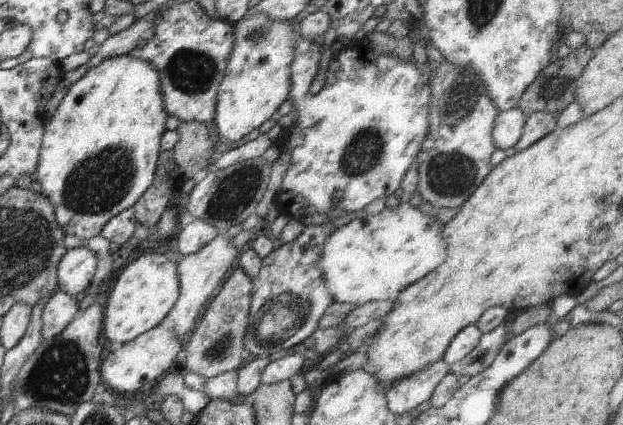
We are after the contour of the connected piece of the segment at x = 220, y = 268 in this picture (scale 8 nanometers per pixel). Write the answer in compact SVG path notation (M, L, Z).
M218 234L204 248L194 254L184 255L182 260L176 264L180 285L179 295L172 310L168 313L168 320L165 323L172 326L180 340L196 324L194 320L196 320L198 312L202 312L202 308L208 304L208 300L216 294L216 288L222 284L224 276L234 266L234 260L236 260L239 249L233 245L232 239L230 240L225 234Z

